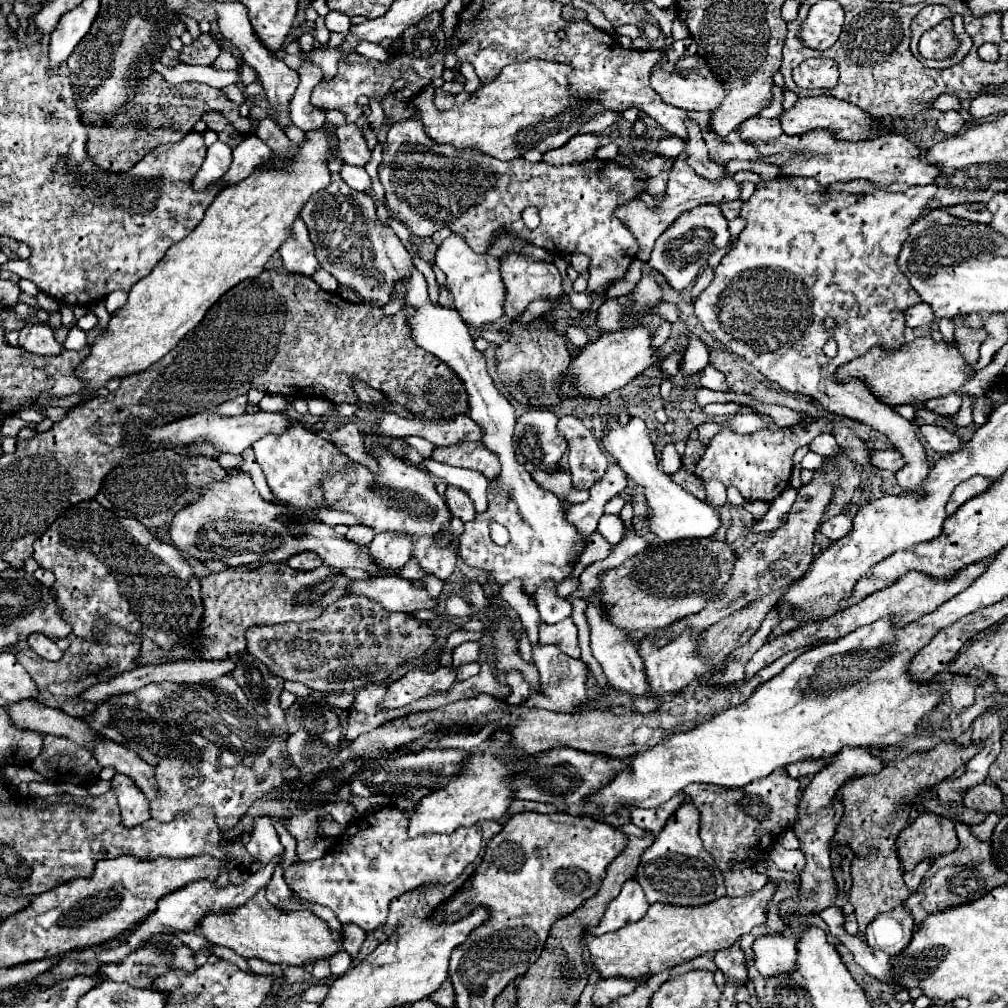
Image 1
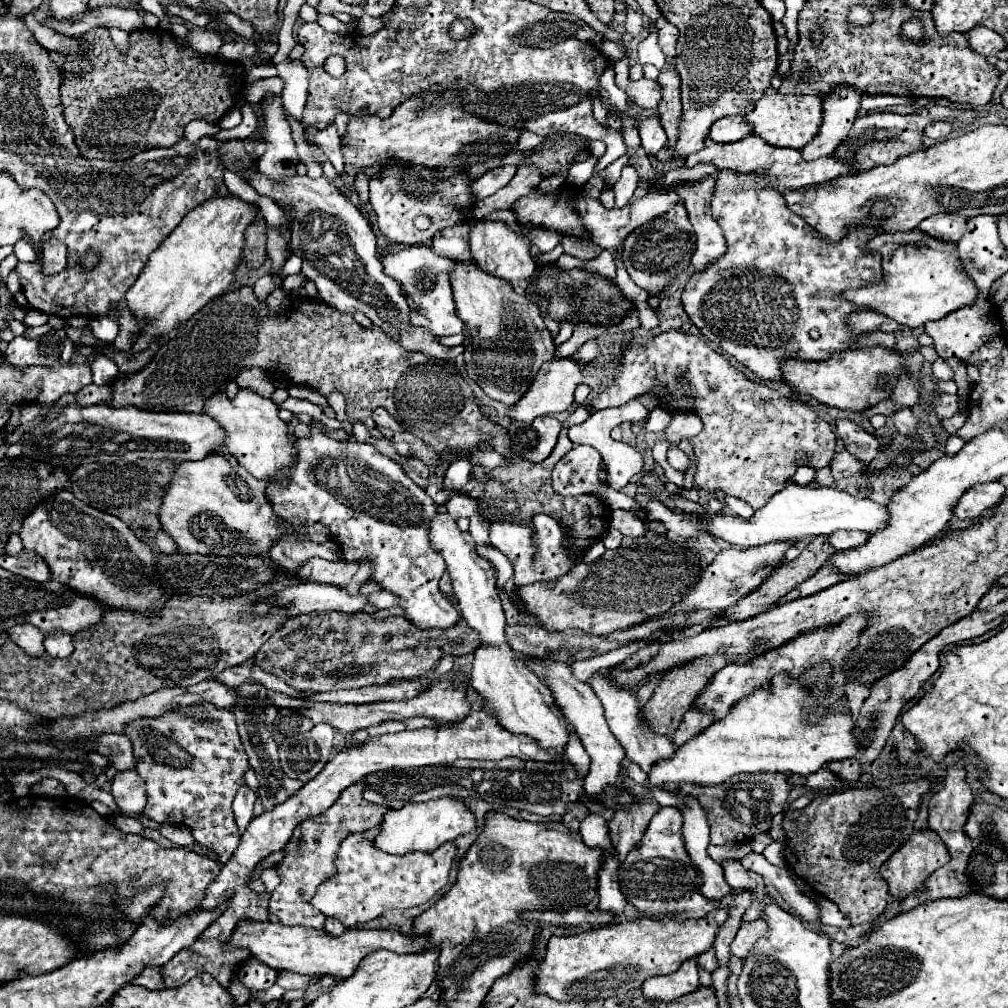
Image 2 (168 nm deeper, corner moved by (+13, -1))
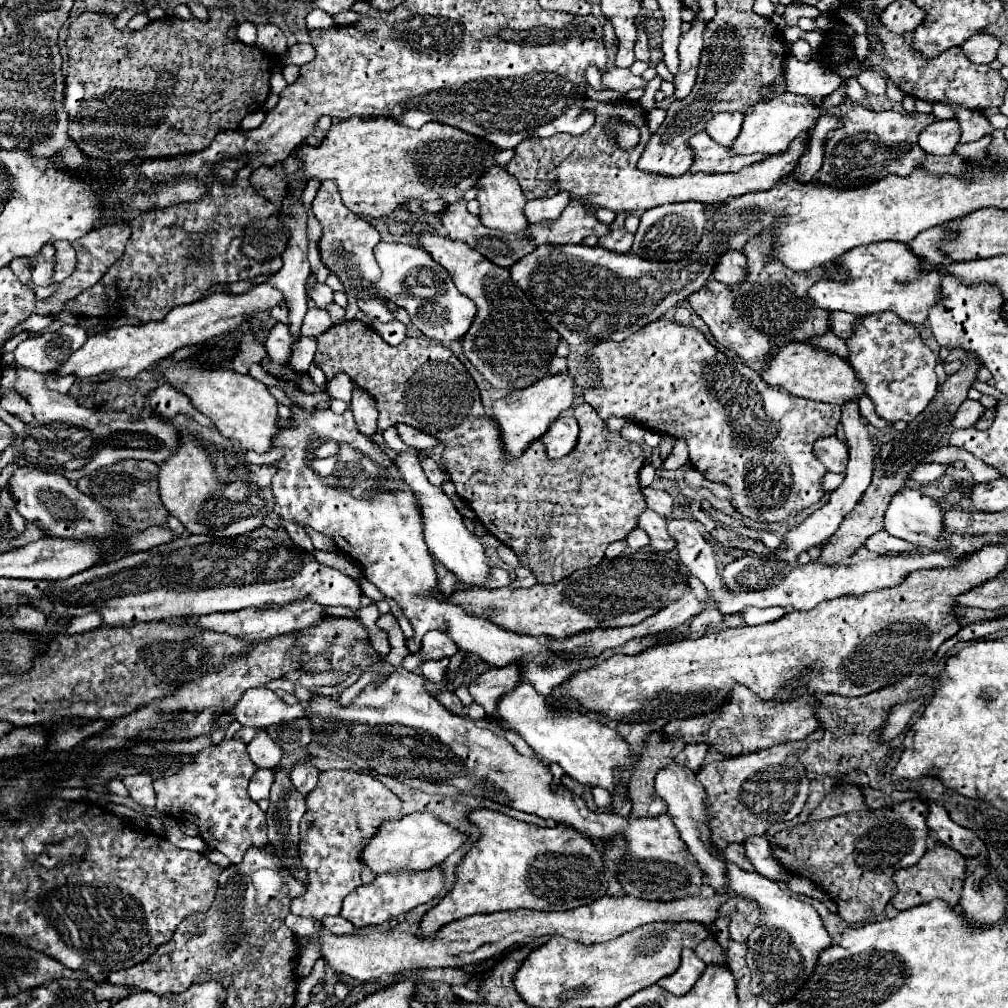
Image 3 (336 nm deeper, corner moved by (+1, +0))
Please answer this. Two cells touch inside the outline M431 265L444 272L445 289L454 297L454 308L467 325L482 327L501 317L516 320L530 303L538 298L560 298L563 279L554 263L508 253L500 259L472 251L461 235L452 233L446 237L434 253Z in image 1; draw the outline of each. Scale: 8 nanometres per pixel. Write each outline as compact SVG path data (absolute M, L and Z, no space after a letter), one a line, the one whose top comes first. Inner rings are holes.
M461 235L446 237L434 253L431 265L444 272L445 289L454 297L454 308L467 325L482 327L504 317L506 286L500 274L499 259L472 251Z
M508 253L504 257L500 257L499 263L500 274L504 286L506 286L504 311L508 320L518 319L530 303L535 302L535 299L560 298L564 294L562 290L563 279L554 263L528 255L516 255L516 253Z

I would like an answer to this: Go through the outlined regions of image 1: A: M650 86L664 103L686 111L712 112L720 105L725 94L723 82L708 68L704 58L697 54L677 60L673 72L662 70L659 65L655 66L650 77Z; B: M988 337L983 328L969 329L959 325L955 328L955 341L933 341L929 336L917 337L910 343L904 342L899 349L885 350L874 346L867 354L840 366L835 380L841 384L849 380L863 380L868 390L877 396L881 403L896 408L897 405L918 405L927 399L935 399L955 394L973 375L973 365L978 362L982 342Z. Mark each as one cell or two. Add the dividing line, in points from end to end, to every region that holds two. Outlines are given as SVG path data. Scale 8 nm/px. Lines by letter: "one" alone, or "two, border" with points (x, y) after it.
A: one
B: two, border (954, 341), (957, 343), (962, 357), (971, 366)

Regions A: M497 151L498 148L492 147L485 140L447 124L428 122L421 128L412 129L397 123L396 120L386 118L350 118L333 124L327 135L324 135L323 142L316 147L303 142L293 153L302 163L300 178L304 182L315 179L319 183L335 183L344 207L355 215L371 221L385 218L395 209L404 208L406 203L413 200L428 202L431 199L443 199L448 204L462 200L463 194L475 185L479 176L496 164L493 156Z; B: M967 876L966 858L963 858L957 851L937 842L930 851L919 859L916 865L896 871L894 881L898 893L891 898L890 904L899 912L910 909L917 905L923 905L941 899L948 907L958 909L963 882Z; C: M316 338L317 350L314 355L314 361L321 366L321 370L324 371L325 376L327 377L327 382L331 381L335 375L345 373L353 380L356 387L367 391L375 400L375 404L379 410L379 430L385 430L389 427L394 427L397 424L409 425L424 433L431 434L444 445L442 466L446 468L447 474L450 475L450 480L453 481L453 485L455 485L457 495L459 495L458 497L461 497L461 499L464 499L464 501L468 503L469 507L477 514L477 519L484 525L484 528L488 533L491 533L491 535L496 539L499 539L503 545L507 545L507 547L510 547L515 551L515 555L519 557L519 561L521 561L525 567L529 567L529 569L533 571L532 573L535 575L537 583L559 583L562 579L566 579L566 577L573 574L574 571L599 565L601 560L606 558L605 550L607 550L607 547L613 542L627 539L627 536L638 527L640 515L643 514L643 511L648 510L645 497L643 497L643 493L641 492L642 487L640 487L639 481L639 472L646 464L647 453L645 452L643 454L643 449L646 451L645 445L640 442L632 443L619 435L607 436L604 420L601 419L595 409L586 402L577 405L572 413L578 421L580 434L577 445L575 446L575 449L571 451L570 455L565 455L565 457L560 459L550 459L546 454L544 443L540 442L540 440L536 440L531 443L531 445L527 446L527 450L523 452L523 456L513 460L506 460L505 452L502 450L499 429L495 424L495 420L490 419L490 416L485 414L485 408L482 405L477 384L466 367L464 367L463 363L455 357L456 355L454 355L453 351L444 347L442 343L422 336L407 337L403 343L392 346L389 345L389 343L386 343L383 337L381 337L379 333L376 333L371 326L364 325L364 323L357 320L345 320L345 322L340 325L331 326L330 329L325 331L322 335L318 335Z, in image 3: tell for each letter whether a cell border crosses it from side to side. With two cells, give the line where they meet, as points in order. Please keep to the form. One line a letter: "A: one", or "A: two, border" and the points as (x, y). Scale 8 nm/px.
A: one
B: one
C: one

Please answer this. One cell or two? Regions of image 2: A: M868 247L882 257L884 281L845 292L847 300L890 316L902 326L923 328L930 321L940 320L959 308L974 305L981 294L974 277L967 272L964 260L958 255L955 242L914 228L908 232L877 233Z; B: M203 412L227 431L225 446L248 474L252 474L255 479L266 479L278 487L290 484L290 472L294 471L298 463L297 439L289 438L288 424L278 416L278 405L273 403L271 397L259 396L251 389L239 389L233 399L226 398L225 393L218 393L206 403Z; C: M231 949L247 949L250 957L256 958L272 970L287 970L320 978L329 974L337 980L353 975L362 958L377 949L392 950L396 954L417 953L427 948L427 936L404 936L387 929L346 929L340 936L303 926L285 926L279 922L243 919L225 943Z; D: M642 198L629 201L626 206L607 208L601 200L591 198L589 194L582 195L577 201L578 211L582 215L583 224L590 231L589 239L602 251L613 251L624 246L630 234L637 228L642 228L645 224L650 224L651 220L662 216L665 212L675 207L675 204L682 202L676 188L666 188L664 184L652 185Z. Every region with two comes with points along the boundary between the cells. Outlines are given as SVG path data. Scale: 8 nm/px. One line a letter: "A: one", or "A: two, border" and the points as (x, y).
A: one
B: one
C: one
D: one

